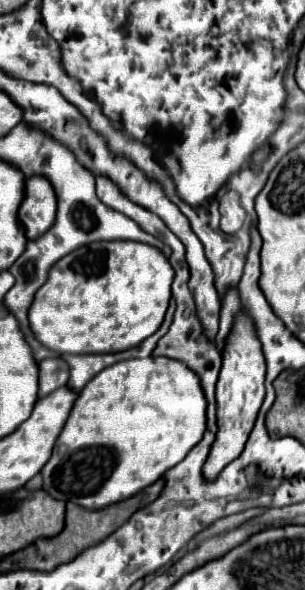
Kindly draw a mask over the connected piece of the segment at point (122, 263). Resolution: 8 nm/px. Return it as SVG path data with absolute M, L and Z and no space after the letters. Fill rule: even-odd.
M132 240L94 242L64 256L50 270L46 284L36 292L36 298L30 306L30 328L44 346L58 354L100 354L134 348L160 328L170 302L172 278L174 270L168 258L150 244Z

